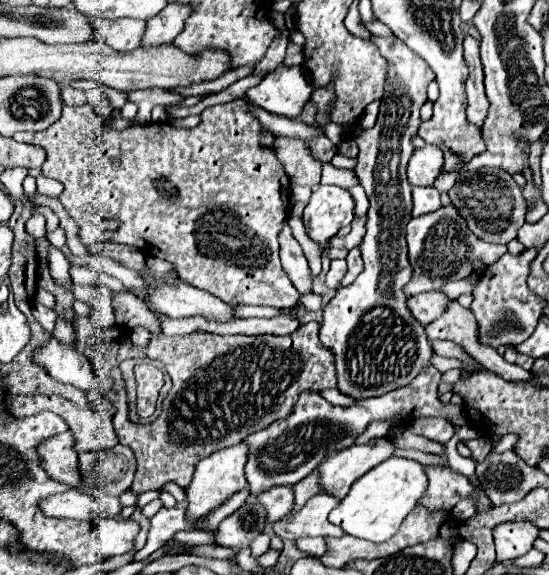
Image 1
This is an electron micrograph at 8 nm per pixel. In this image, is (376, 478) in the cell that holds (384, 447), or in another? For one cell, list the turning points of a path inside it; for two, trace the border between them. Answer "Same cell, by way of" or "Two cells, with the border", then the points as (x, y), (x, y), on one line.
Two cells, with the border (351, 488), (352, 484), (360, 476), (363, 476), (368, 470), (372, 470), (374, 466), (381, 464), (384, 460), (388, 460), (388, 458), (394, 455)

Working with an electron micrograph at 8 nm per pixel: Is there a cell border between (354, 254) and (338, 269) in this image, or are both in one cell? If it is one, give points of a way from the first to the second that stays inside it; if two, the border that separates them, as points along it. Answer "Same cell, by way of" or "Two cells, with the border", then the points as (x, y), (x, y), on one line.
Two cells, with the border (339, 287), (339, 285), (342, 283), (342, 280), (344, 280), (345, 275), (348, 273), (348, 265), (345, 259)

